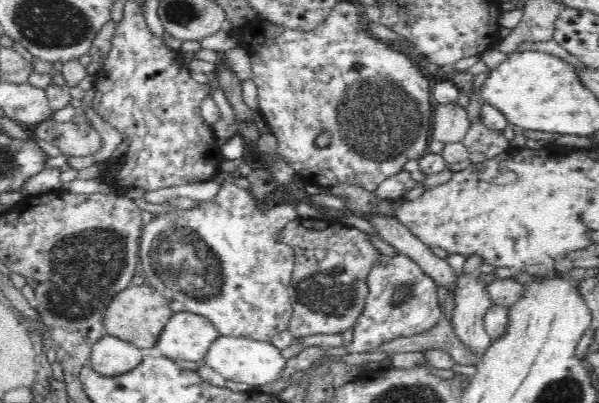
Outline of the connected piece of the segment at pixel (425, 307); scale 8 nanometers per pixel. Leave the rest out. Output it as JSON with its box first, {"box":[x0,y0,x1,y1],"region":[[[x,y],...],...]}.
{"box":[310,253,443,370],"region":[[[400,253],[392,256],[382,254],[379,262],[372,266],[367,277],[369,292],[364,309],[353,329],[352,345],[329,348],[326,356],[312,364],[310,369],[315,370],[320,365],[324,365],[326,361],[338,360],[352,353],[378,353],[378,347],[382,343],[388,343],[400,337],[417,335],[434,328],[443,312],[438,302],[436,285],[437,283],[426,272],[423,272],[411,257]]]}

